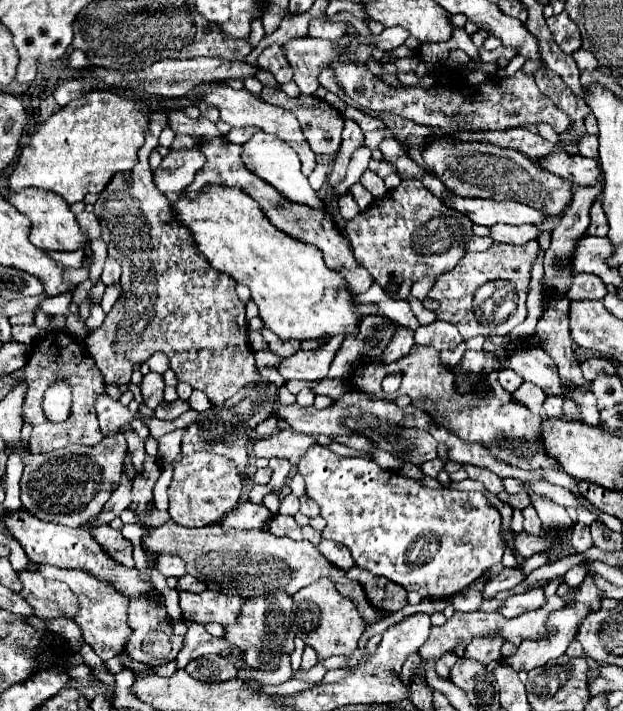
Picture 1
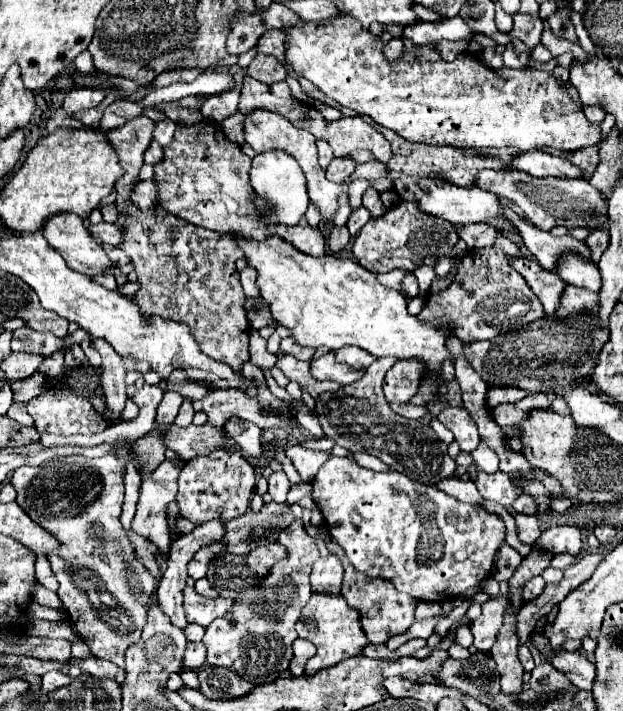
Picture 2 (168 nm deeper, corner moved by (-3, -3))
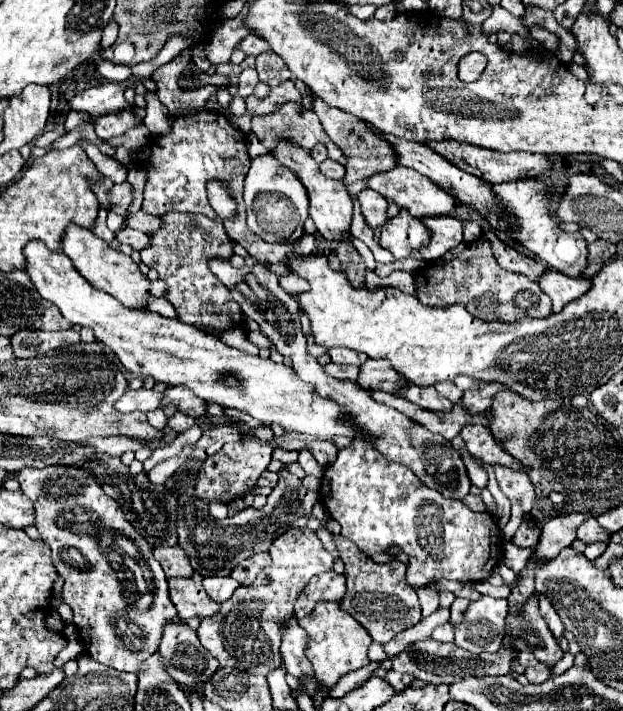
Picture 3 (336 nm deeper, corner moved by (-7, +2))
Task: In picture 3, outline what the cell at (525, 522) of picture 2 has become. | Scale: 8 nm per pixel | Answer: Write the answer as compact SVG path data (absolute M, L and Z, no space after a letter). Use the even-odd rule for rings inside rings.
M522 523L516 531L516 535L512 537L512 543L518 547L534 547L538 543L540 531L538 529L530 529L526 523Z

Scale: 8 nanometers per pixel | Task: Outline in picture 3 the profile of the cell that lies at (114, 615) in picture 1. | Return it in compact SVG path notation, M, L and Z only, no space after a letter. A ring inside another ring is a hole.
M50 465L44 469L22 469L18 473L22 493L28 495L36 509L34 525L52 549L56 571L64 579L64 603L74 611L74 625L84 641L86 653L116 671L138 673L140 663L158 651L166 623L178 623L178 613L168 595L166 575L152 555L148 541L126 521L120 505L110 499L90 471L80 467Z

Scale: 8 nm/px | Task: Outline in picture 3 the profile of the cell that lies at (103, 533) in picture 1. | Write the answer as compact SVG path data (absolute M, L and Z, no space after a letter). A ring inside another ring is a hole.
M156 547L154 549L156 561L162 565L166 577L192 577L194 569L190 567L190 561L186 559L186 553L182 547Z

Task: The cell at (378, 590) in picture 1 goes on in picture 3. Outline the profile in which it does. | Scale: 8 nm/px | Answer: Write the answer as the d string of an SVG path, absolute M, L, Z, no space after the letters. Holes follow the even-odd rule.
M336 535L336 549L340 559L346 565L346 595L340 601L340 607L348 611L374 641L386 643L396 633L416 625L420 621L420 603L416 591L406 583L406 565L402 561L374 563L368 555L362 555L350 539Z

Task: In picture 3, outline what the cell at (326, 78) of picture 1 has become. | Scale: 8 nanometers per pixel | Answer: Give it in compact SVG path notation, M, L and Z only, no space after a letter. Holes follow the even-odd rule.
M314 97L314 111L316 115L320 117L322 125L324 125L324 131L328 133L328 137L338 145L338 149L348 157L346 161L346 175L342 179L342 183L350 185L352 181L358 181L358 179L366 179L374 173L384 173L384 171L390 171L394 169L398 163L396 163L396 155L394 155L394 149L384 141L380 139L378 135L374 135L372 131L368 131L368 127L356 119L354 115L346 113L346 111L340 111L340 109L332 109L328 107L322 99Z

